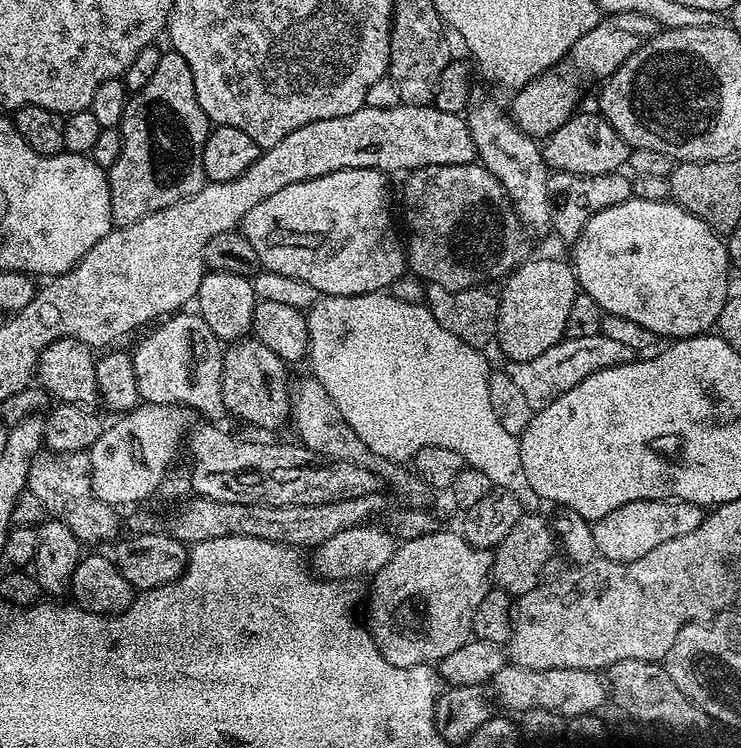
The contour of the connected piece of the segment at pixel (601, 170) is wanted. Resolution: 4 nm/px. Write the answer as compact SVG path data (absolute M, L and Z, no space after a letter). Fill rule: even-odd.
M577 111L558 130L543 141L544 162L553 173L569 172L572 176L593 176L621 171L628 163L628 143L595 111Z

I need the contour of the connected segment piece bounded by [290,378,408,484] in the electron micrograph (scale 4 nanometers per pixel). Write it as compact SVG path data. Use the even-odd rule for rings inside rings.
M314 378L307 379L301 382L300 388L293 387L291 389L290 420L291 423L296 423L296 432L300 435L299 443L303 447L314 450L320 456L328 457L329 460L341 460L351 464L361 464L363 468L371 468L377 474L382 473L383 479L387 483L388 480L392 484L406 483L408 476L400 469L403 467L392 462L385 463L373 452L370 452L362 442L362 438L358 438L356 431L346 422L346 418L342 418L342 410L338 410L338 406L334 406L334 398L330 398L330 394L326 394L322 382L318 382Z

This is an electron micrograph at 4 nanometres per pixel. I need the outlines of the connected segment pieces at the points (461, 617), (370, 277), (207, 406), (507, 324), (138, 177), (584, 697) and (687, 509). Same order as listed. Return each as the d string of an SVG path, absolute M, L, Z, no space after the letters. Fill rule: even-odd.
M441 530L403 541L397 547L394 558L390 558L390 562L371 577L372 593L368 596L368 604L372 607L372 617L367 617L366 627L372 633L382 658L394 666L409 668L438 662L446 654L458 650L458 646L466 646L466 642L473 639L474 610L478 610L482 598L486 598L491 575L492 552L469 544L459 531Z
M351 168L350 170L338 170L334 174L326 174L322 178L298 182L294 186L286 186L286 190L278 190L278 194L266 198L266 202L258 202L258 206L254 206L240 221L238 228L244 233L246 242L250 242L250 246L254 246L254 250L258 250L260 263L267 271L286 274L290 278L298 278L302 282L310 282L310 286L314 286L314 290L318 294L324 296L361 296L371 292L383 292L391 289L391 284L403 272L406 272L406 248L401 237L399 240L395 230L392 229L392 208L388 205L388 180L389 177L376 168Z
M179 312L163 319L150 331L133 349L135 378L138 379L138 390L141 401L148 404L170 405L176 404L204 415L205 419L216 422L225 417L222 396L222 362L224 361L223 345L205 320L197 313L186 314Z
M544 256L541 260L529 258L523 264L508 273L499 289L498 299L498 326L496 327L495 347L500 347L500 352L505 356L505 361L513 364L530 362L530 358L538 358L538 354L546 354L550 346L559 344L565 339L564 331L566 322L570 318L570 309L574 303L578 291L576 282L576 270L571 263L564 260L551 260L550 257Z
M171 50L161 51L154 78L150 78L150 82L146 82L142 90L131 93L119 129L122 150L118 154L118 162L114 162L114 166L107 169L110 210L115 227L130 226L166 206L174 206L174 202L182 202L198 194L198 190L204 188L206 181L202 150L206 146L210 121L202 106L198 106L198 94L194 94L194 74L190 74L190 66L186 66L186 58L182 58L182 54Z
M505 666L494 674L490 682L490 696L501 709L519 714L528 708L542 708L557 712L559 716L571 718L586 712L593 714L601 711L604 703L609 703L609 686L599 671L591 668L558 668L556 670L532 670ZM492 688L492 692L491 692ZM509 708L509 709L508 709Z
M639 500L626 502L626 506L618 506L592 524L594 546L603 559L622 562L634 562L634 558L642 558L642 554L650 554L654 546L662 546L662 542L670 542L670 538L682 538L682 534L690 534L690 530L698 530L704 520L705 509L694 502L685 500Z

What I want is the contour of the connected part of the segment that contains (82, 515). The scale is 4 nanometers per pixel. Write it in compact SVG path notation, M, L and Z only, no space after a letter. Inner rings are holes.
M41 450L30 462L27 491L39 498L51 519L66 522L80 539L81 545L100 544L116 532L117 509L103 504L92 489L92 457L87 451L49 452Z

